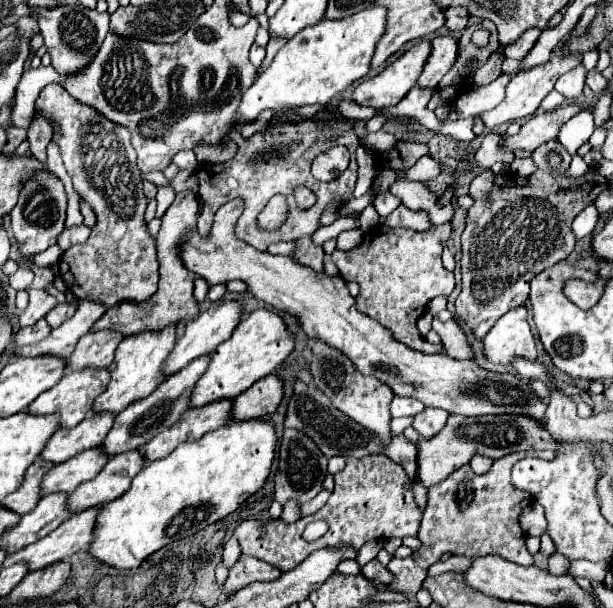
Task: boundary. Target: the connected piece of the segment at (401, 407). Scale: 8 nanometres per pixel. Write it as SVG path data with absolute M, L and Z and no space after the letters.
M395 396L393 402L391 402L391 414L397 418L397 416L417 416L419 412L423 412L423 404L415 398L401 398L401 396Z

